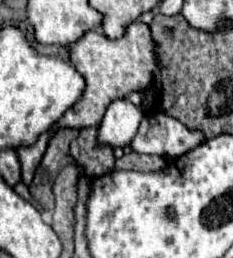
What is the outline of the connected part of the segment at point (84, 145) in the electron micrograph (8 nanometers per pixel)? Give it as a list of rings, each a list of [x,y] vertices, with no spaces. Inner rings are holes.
[[[97,126],[83,128],[79,132],[77,140],[73,142],[71,156],[85,168],[85,174],[89,178],[107,174],[115,164],[113,150],[109,146],[97,142]]]

